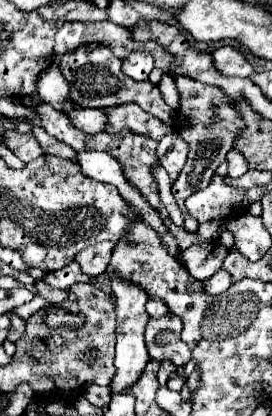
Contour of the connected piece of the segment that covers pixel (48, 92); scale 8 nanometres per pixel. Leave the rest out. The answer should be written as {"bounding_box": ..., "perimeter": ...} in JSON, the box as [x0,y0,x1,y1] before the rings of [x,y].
{"bounding_box":[37,64,67,110],"perimeter":[[[51,64],[37,80],[37,94],[41,96],[43,102],[51,102],[53,108],[59,110],[61,106],[67,106],[67,82],[63,80],[63,74],[59,72],[57,64]]]}

